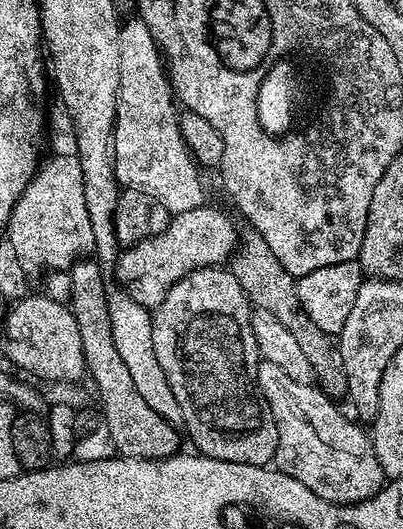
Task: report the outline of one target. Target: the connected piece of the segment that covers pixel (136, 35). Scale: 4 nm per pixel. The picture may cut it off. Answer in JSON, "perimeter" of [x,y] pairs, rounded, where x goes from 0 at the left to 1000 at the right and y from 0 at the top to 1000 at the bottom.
{"perimeter":[[[330,30],[300,43],[298,166],[283,229],[283,331],[295,353],[372,367],[424,408],[476,401],[514,380],[501,353],[496,316],[457,272],[442,240],[432,174],[407,123],[404,104],[382,81],[367,45],[350,30]]]}

